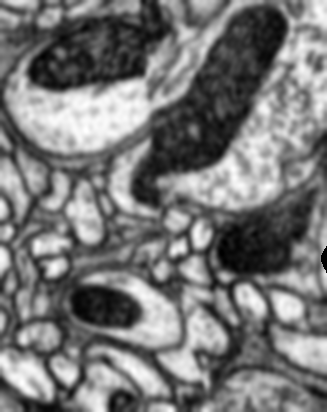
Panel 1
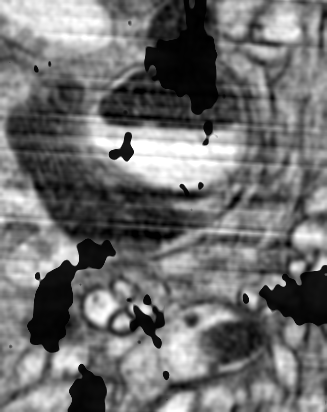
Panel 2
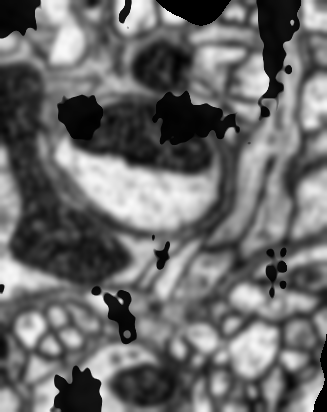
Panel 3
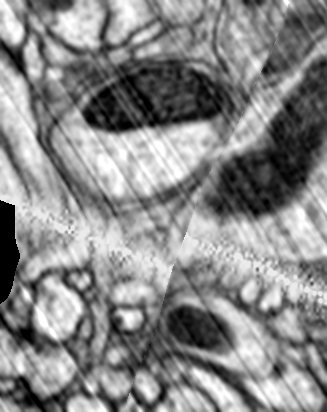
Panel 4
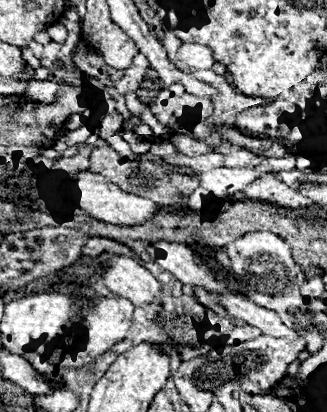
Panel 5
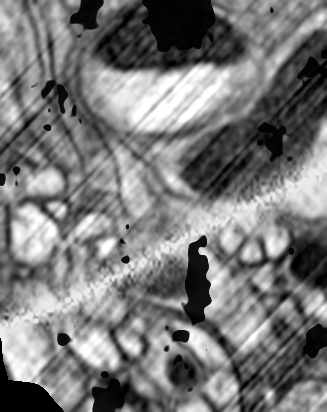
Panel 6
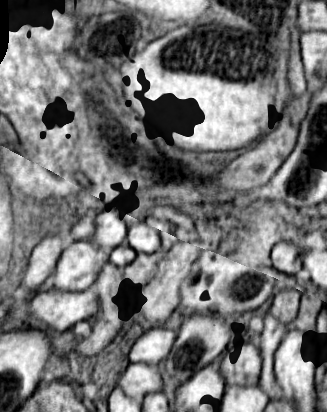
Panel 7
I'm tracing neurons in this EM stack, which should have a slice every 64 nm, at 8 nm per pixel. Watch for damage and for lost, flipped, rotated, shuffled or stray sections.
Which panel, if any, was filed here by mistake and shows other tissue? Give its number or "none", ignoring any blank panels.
5

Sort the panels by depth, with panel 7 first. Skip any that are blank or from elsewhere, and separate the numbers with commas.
7, 2, 3, 6, 1, 4

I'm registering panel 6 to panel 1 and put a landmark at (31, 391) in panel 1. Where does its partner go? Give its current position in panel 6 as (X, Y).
(94, 358)

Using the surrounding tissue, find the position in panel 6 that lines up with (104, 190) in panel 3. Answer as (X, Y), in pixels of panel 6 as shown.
(207, 100)

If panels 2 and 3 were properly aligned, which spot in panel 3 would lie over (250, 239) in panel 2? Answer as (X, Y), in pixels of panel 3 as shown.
(191, 287)

